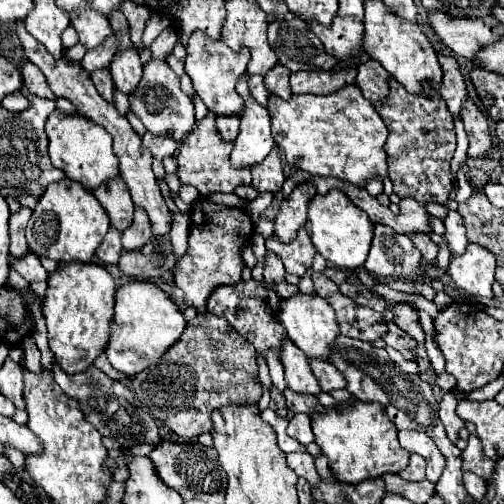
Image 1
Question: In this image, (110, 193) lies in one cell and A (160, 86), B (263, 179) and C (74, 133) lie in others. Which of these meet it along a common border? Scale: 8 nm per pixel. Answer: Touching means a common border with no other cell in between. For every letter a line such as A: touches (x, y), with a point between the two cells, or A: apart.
A: apart
B: apart
C: touches (105, 183)

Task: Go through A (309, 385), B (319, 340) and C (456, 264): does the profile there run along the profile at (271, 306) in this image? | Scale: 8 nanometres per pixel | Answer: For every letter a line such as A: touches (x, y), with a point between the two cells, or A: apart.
A: touches (282, 345)
B: touches (280, 320)
C: apart

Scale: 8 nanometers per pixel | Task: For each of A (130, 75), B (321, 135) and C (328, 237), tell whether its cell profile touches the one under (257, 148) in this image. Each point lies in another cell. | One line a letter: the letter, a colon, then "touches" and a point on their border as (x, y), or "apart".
A: apart
B: touches (270, 127)
C: apart

